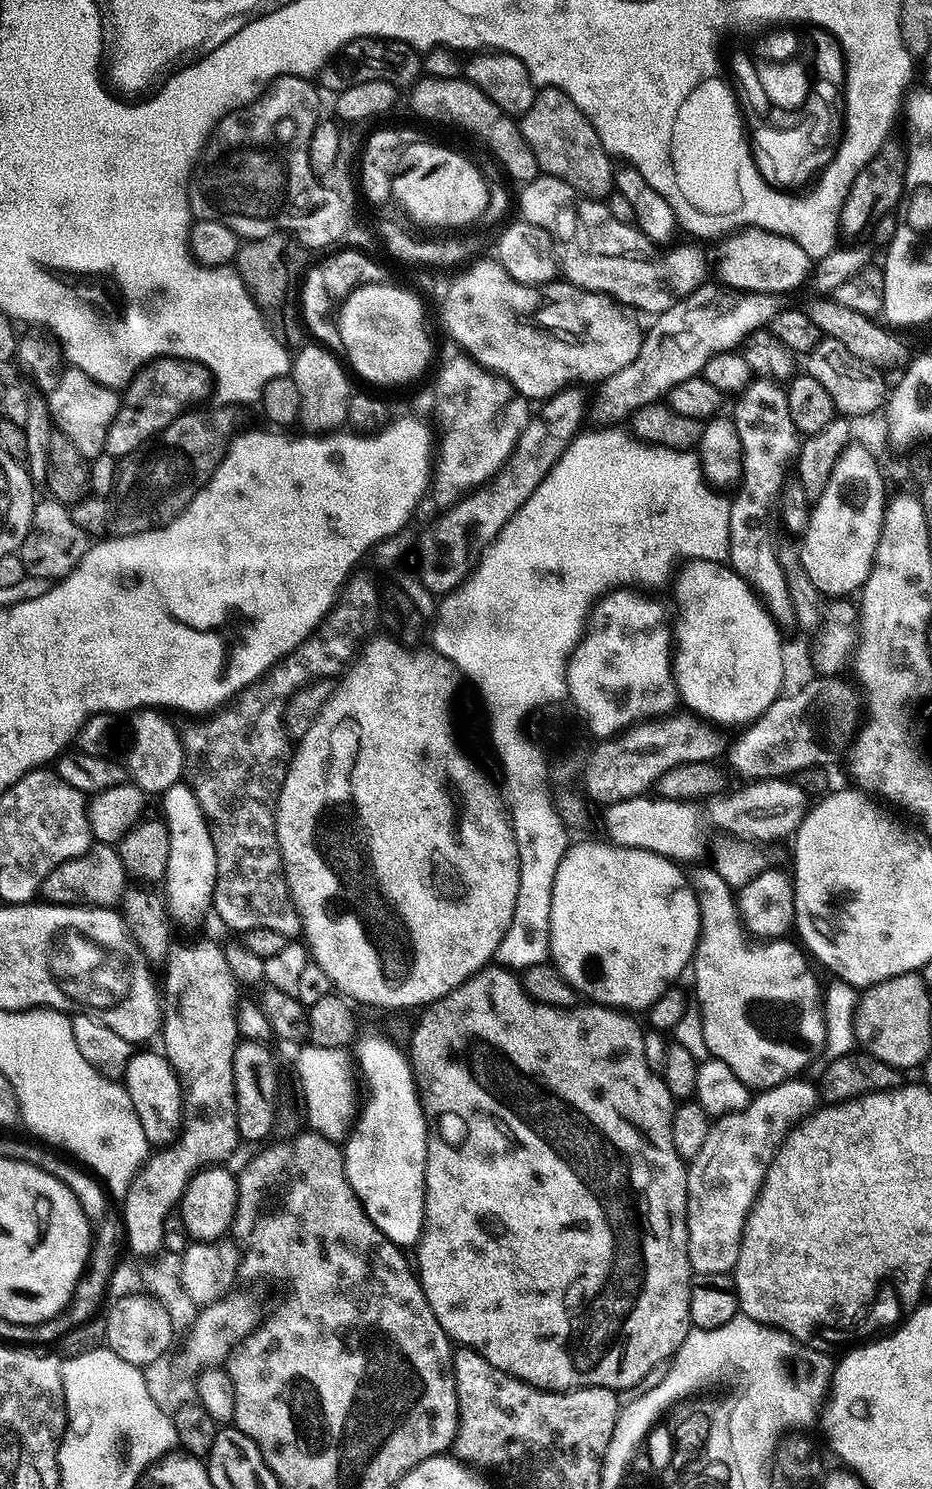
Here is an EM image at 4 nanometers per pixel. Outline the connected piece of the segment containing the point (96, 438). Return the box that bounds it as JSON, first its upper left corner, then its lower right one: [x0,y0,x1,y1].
[47,367,121,458]

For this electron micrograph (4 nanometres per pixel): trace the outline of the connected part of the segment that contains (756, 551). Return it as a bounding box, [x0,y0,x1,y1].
[727,378,802,630]

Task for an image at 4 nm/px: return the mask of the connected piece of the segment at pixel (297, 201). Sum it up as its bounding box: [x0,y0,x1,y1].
[190,76,348,248]

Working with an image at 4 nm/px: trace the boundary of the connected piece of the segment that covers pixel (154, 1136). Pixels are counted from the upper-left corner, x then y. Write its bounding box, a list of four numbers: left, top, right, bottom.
[122,1051,182,1146]

